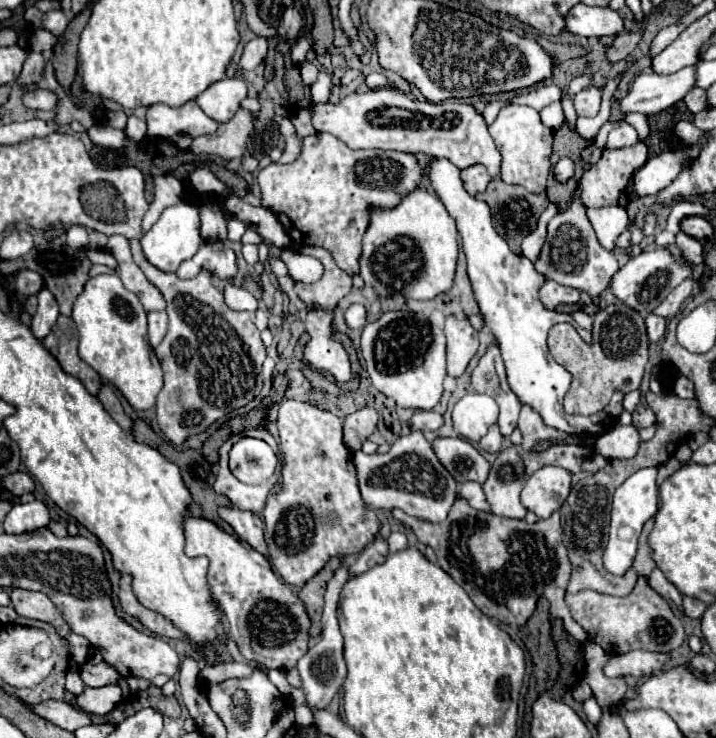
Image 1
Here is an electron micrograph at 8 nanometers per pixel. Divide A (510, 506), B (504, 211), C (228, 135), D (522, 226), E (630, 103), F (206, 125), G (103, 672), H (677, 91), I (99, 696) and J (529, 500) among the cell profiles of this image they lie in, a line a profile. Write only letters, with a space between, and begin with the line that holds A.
A
B D
C
E H
F
G
I
J

